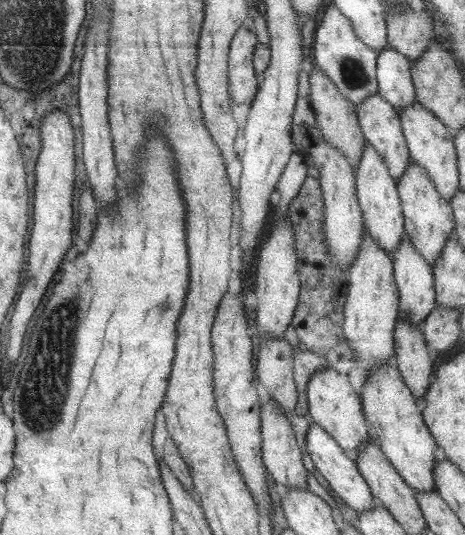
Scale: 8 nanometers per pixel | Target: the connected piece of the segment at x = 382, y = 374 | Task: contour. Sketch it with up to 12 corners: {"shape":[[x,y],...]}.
{"shape":[[393,360],[360,397],[381,452],[415,491],[436,492],[438,444]]}

